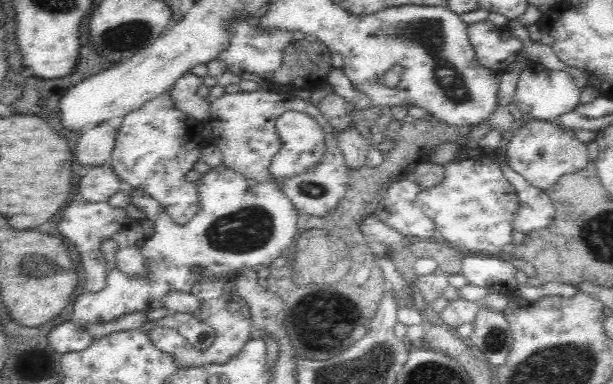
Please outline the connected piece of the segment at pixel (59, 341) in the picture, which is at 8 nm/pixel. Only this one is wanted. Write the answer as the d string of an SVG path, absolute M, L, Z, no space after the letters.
M63 322L47 334L47 344L58 356L85 350L91 341L92 336L87 334L83 326L79 327L71 322Z

